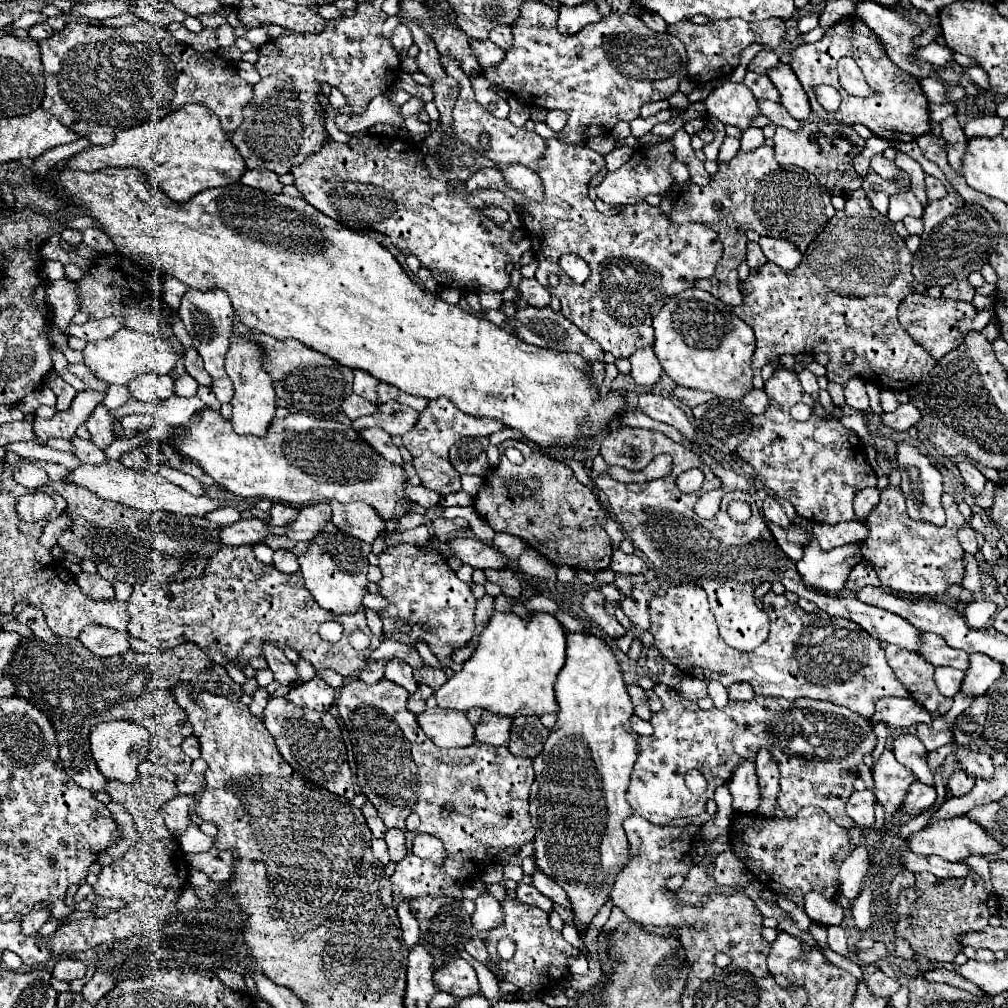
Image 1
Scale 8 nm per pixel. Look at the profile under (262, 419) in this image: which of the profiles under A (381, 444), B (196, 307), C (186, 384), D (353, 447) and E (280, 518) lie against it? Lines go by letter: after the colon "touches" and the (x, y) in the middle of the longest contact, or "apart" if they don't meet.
A: apart
B: touches (225, 360)
C: apart
D: touches (250, 433)
E: apart

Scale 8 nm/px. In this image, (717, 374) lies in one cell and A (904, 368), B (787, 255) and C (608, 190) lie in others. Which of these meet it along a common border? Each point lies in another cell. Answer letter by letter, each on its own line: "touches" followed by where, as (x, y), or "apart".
A: touches (754, 345)
B: apart
C: apart

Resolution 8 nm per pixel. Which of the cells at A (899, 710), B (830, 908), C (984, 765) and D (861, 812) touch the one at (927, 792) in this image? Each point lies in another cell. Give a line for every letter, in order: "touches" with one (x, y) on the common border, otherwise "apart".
A: apart
B: apart
C: apart
D: apart

